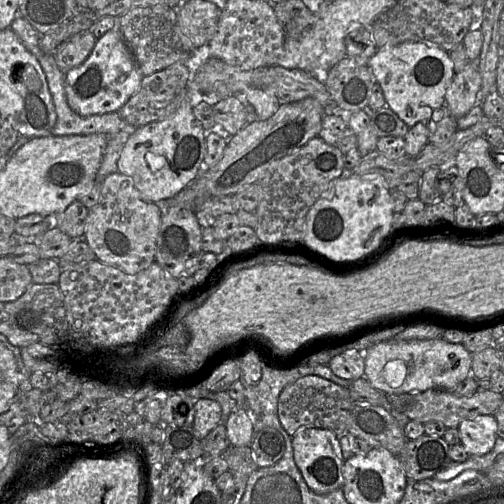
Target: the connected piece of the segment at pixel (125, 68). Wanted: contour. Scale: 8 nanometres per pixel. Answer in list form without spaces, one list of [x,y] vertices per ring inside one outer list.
[[[119,26],[97,39],[88,58],[65,73],[65,94],[69,107],[80,116],[117,112],[140,87],[144,76],[126,46]]]

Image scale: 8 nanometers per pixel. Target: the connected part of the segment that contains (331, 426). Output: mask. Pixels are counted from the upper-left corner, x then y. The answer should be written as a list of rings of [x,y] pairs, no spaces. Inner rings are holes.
[[[317,375],[302,377],[287,385],[278,398],[278,417],[290,436],[301,427],[329,429],[338,440],[349,433],[349,415],[355,403],[348,387],[342,387]]]

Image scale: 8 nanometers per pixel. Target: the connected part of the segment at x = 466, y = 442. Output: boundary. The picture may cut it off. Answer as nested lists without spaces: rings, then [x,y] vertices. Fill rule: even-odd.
[[[477,415],[463,420],[458,431],[460,443],[470,456],[483,456],[493,449],[498,423],[494,415]]]

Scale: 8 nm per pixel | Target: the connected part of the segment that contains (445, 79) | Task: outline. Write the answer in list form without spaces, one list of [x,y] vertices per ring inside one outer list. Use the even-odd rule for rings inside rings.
[[[406,41],[378,48],[368,67],[382,89],[386,105],[408,127],[418,122],[426,124],[434,110],[445,105],[445,93],[456,74],[449,52],[433,42]]]

